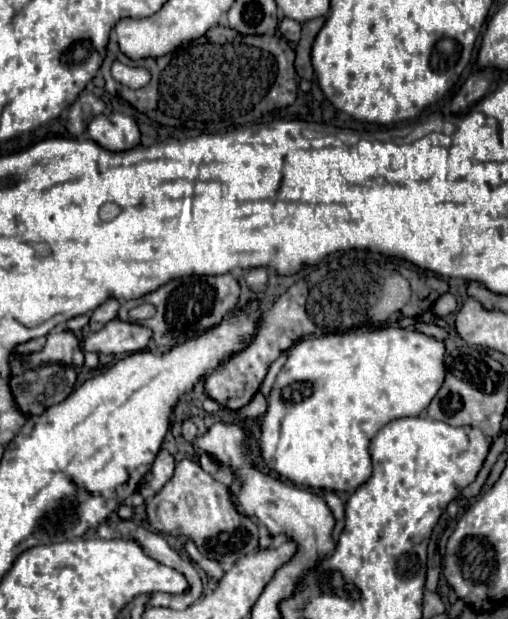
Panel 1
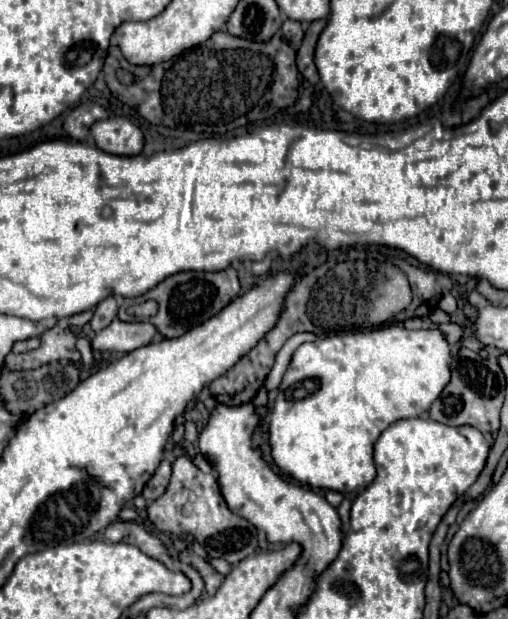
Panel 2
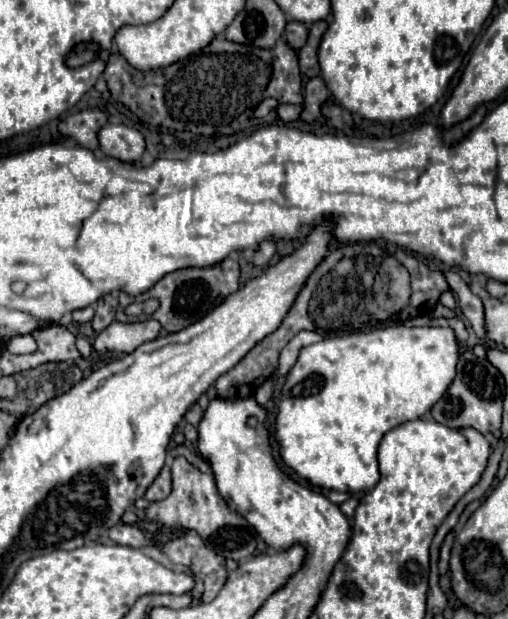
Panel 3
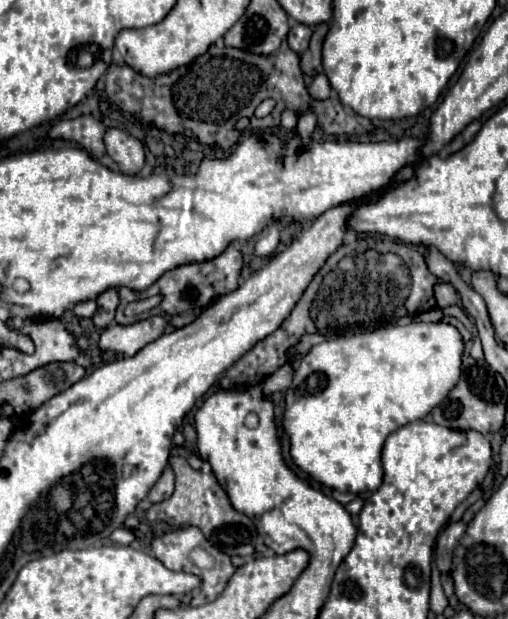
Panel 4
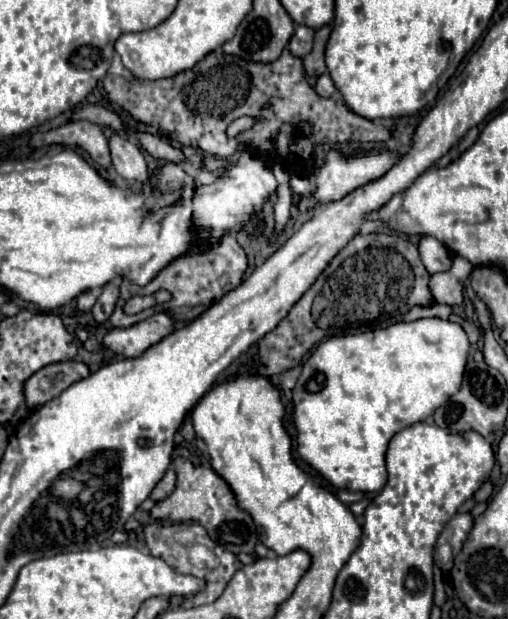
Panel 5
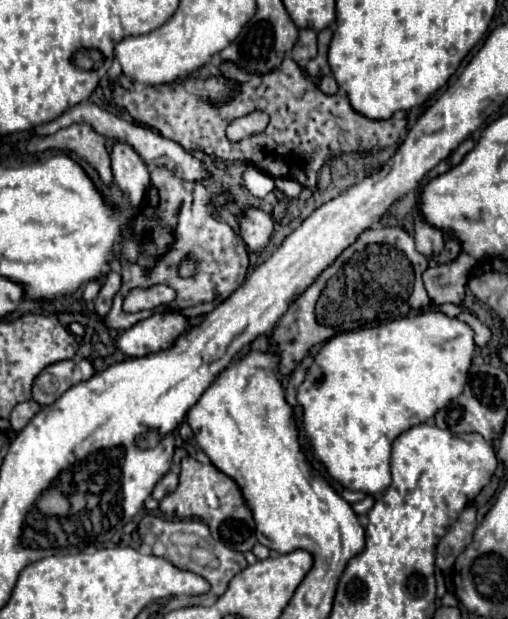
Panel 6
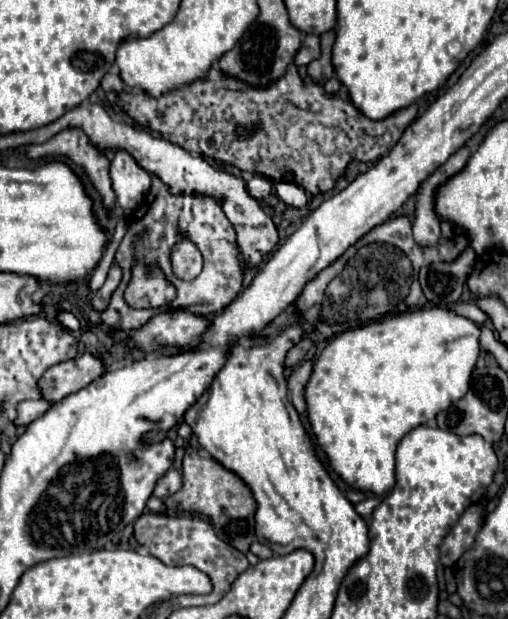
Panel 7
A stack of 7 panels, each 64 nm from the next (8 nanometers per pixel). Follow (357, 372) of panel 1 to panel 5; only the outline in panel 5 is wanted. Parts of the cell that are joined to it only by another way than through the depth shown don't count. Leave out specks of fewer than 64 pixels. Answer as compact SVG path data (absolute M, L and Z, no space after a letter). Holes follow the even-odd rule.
M424 318L416 322L398 322L380 330L364 334L330 336L318 344L318 348L306 358L302 374L292 390L292 424L296 428L298 456L320 476L348 492L380 492L384 488L384 452L388 440L406 428L434 414L452 394L460 390L464 366L468 358L470 342L460 324L440 318ZM314 382L318 392L308 392L308 384Z

